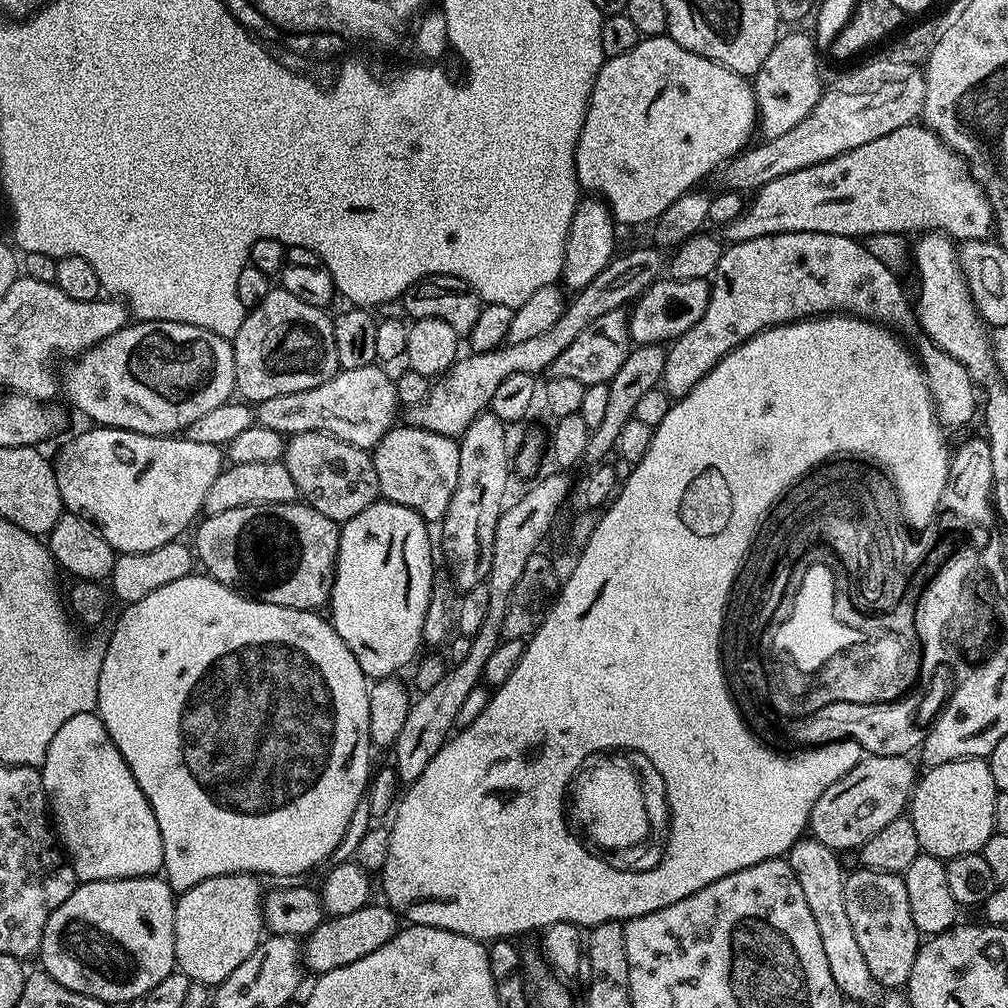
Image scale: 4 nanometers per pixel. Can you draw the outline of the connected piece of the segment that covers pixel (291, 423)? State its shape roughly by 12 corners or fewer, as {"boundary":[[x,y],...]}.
{"boundary":[[379,363],[258,404],[285,438],[329,432],[369,450],[397,423]]}

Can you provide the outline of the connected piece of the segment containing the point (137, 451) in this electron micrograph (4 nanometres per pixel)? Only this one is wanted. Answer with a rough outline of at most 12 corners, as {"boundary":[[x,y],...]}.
{"boundary":[[92,426],[54,456],[118,554],[179,541],[225,453]]}

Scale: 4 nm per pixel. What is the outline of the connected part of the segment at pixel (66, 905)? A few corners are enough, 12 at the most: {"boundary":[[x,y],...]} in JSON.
{"boundary":[[159,875],[86,880],[50,914],[43,971],[127,1005],[176,968]]}

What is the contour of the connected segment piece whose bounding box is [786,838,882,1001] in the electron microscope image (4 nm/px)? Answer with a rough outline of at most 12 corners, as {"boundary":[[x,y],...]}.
{"boundary":[[814,838],[786,859],[849,1001],[882,989],[846,918],[846,868]]}

